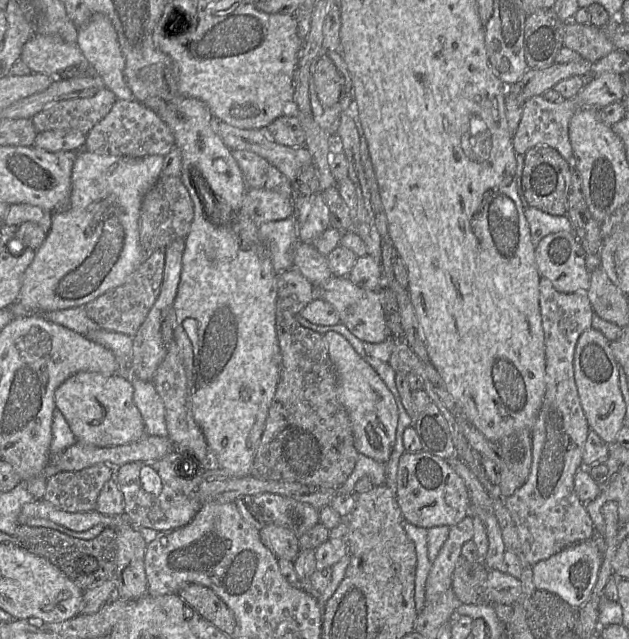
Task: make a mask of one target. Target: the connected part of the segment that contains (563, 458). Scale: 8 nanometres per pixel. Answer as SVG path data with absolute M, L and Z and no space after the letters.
M540 277L539 281L539 307L541 313L542 320L542 328L544 333L544 345L545 345L545 394L543 398L543 402L539 413L537 415L534 426L531 429L531 439L532 439L532 465L529 476L526 482L515 491L513 495L504 499L504 504L508 509L510 516L515 524L518 538L523 550L523 553L527 559L527 561L533 566L540 561L546 560L551 556L561 552L564 548L574 545L576 543L592 539L595 535L595 529L593 526L593 522L589 513L587 512L584 504L578 498L575 490L574 490L574 477L576 472L581 468L586 468L582 465L582 455L584 450L585 441L587 439L590 428L588 426L587 420L585 418L583 409L581 407L581 403L579 400L577 387L574 379L574 352L576 348L576 344L580 335L591 327L592 317L593 317L593 309L589 302L589 299L586 295L586 292L574 292L574 293L560 293L555 290L551 284L551 282L543 277Z

